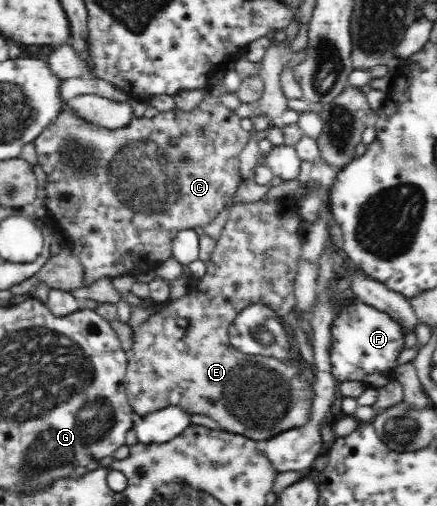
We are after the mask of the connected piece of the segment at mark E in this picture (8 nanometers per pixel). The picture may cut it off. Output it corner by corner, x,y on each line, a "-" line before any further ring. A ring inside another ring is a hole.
263,197
258,201
238,201
231,205
228,210
228,216
221,237
216,241
216,246
210,255
210,259
204,263
206,272
199,278
197,285
189,289
191,293
175,300
166,301
159,310
149,315
148,319
140,324
134,333
133,354
128,357
124,384
130,407
137,415
144,416
154,411
159,411
164,407
179,406
193,414
208,415
211,419
215,419
215,421
219,423
220,429
231,434
238,434
253,439
255,442
271,439
279,435
279,433
285,433
285,431
289,431
289,429
299,429
299,427
305,427
305,425
309,423
312,410
312,399
314,398
314,386
313,382
308,381
306,369
302,367
305,361
302,359
299,349
297,349
298,341
295,332
290,325
290,321
286,318
294,309
294,279
298,272
298,263
302,259
301,249
305,233
306,228
304,227
304,221
297,212
295,204
286,204
284,199
-
255,304
261,304
271,308
271,310
277,314
277,318
281,319
281,323
284,324
285,335
288,335
289,342
291,342
291,355
289,355
289,359
277,359
271,356
251,357
249,354
239,353
237,349
234,349
231,345
228,332
231,322
242,309

